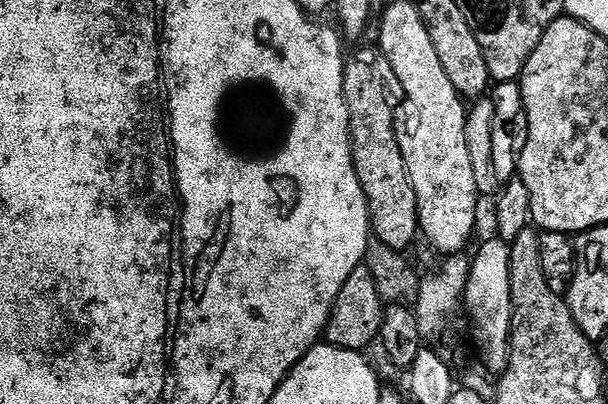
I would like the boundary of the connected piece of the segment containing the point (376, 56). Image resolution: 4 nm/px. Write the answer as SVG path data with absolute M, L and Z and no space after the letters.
M377 47L358 49L354 54L346 57L344 67L344 95L348 103L348 119L350 120L350 146L354 156L354 170L360 179L360 187L364 187L364 195L370 212L370 227L373 236L380 243L399 251L419 240L418 204L416 191L412 191L412 183L406 174L404 155L398 146L399 130L394 129L394 100L402 97L400 79L396 79L396 71L392 71L392 63Z

